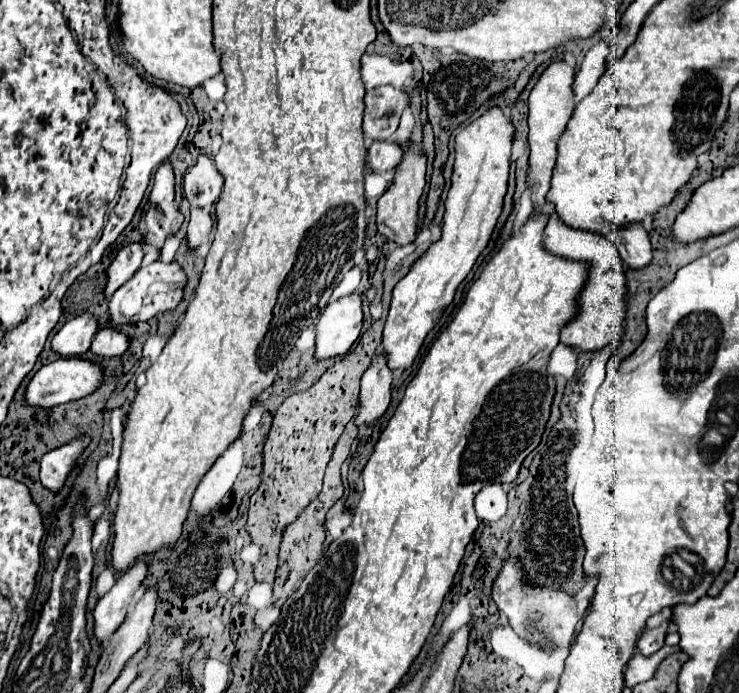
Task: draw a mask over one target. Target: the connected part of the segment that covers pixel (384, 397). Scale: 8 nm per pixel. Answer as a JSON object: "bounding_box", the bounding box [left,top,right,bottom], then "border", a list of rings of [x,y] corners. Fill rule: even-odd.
{"bounding_box":[357,351,393,425],"border":[[[379,351],[361,379],[361,405],[357,413],[357,425],[369,425],[377,421],[391,403],[393,371],[387,367],[387,355]]]}

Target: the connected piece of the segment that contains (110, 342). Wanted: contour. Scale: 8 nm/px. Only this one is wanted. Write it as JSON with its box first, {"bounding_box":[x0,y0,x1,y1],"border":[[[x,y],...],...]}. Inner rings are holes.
{"bounding_box":[91,327,129,359],"border":[[[111,327],[99,331],[93,339],[93,345],[91,345],[91,353],[99,359],[109,359],[109,357],[115,357],[115,355],[121,355],[125,353],[129,347],[129,341],[127,341],[127,335],[121,333],[121,331],[115,331]]]}

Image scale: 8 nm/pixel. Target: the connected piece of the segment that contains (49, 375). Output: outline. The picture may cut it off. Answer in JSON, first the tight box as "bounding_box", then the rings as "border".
{"bounding_box":[25,359,101,407],"border":[[[57,359],[49,365],[43,365],[25,387],[25,403],[31,407],[55,407],[73,399],[81,399],[93,393],[101,383],[101,367],[83,359]]]}

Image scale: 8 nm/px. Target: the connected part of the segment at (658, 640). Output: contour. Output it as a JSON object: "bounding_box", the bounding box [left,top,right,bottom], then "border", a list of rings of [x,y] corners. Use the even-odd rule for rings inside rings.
{"bounding_box":[637,623,669,655],"border":[[[661,623],[657,629],[647,631],[647,633],[639,639],[637,647],[641,649],[643,655],[653,655],[657,649],[661,649],[661,647],[665,645],[663,639],[665,639],[665,633],[667,633],[667,625],[669,625],[669,623]]]}

